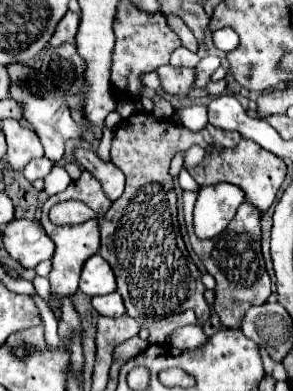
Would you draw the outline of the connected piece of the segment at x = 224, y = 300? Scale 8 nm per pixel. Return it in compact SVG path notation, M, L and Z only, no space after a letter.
M183 193L183 209L185 209L185 223L189 229L193 251L203 261L209 275L217 281L217 295L215 295L215 313L221 317L223 327L227 329L239 329L241 317L251 305L261 305L271 295L271 281L265 269L265 261L261 255L261 215L255 207L243 203L235 219L227 225L227 229L215 237L215 239L199 239L193 231L193 205L195 205L197 193Z

